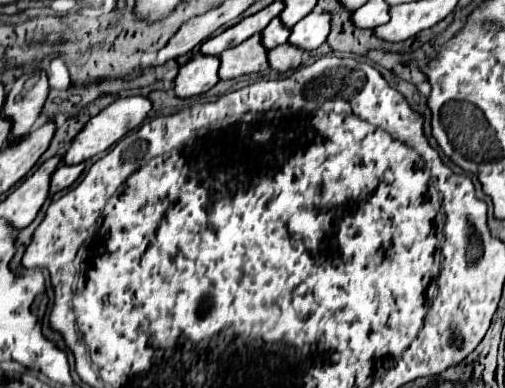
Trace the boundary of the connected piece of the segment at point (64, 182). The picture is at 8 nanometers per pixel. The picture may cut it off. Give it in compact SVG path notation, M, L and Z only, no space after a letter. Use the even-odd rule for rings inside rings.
M79 163L79 165L61 165L61 167L57 169L57 173L53 175L51 193L57 193L57 191L61 191L61 189L71 187L71 185L77 181L77 177L83 173L83 169L85 169L83 163Z

